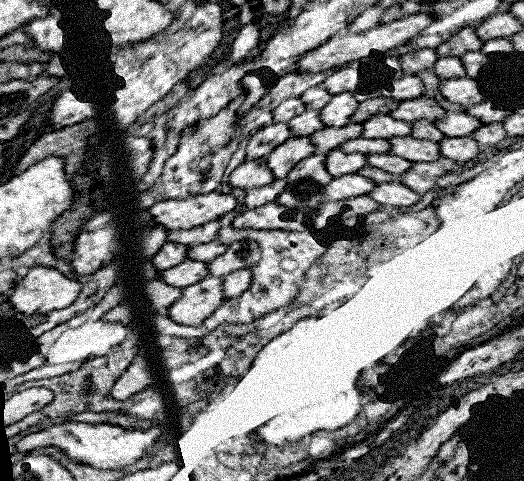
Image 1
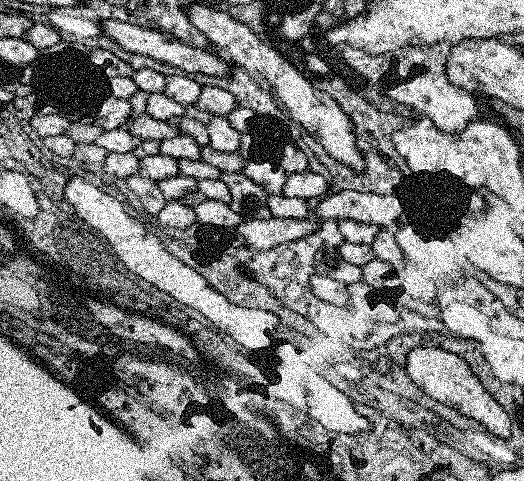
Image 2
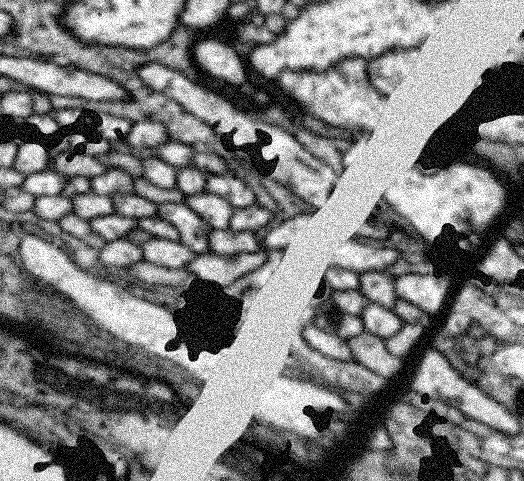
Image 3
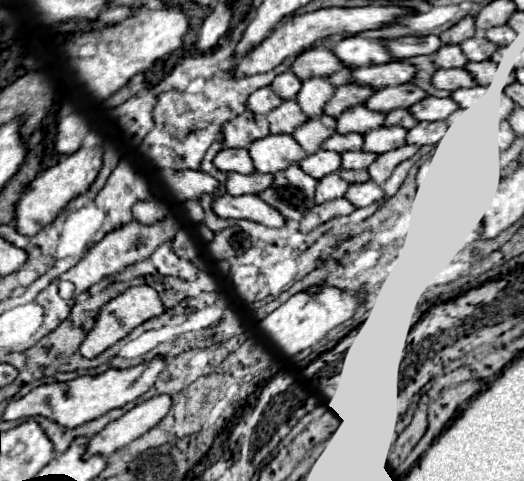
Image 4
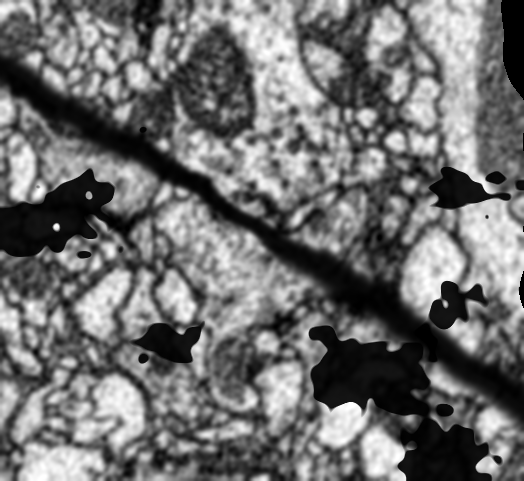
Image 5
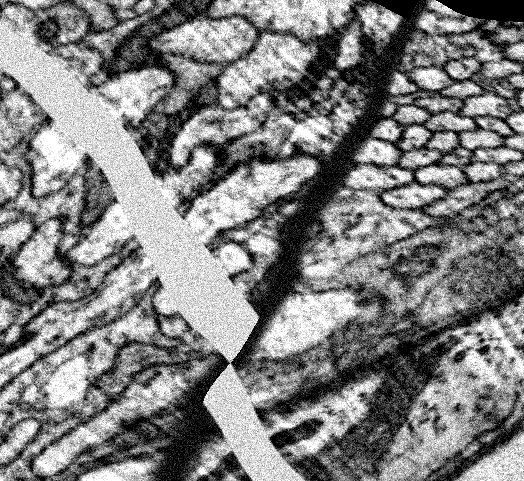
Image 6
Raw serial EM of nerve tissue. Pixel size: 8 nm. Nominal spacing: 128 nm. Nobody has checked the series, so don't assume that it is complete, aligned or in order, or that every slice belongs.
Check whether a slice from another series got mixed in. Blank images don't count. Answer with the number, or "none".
5

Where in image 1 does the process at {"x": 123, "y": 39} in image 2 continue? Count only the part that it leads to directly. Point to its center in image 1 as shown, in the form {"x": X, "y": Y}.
{"x": 347, "y": 46}

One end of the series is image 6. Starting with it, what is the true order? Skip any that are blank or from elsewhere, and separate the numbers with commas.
6, 3, 2, 1, 4

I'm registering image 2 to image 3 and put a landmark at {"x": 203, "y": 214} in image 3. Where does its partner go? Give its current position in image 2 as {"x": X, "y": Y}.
{"x": 254, "y": 178}

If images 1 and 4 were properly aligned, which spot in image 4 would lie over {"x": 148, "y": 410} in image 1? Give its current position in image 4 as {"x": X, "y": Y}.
{"x": 119, "y": 366}

